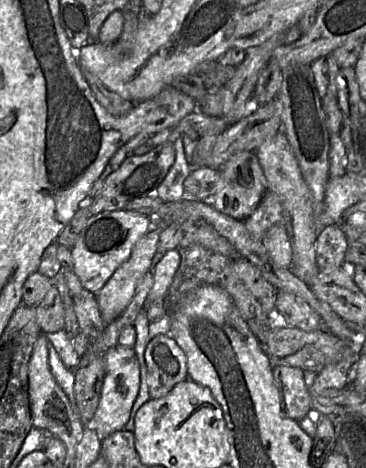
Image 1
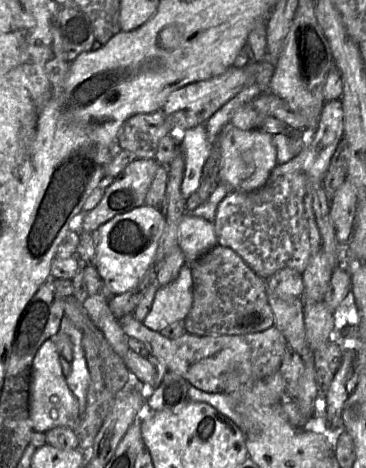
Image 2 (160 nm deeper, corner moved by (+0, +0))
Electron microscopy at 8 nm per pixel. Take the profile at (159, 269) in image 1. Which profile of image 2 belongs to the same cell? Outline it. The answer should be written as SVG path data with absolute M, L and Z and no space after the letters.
M185 263L178 277L165 286L159 286L152 308L143 323L160 332L165 327L186 318L193 304L193 282L190 265Z

